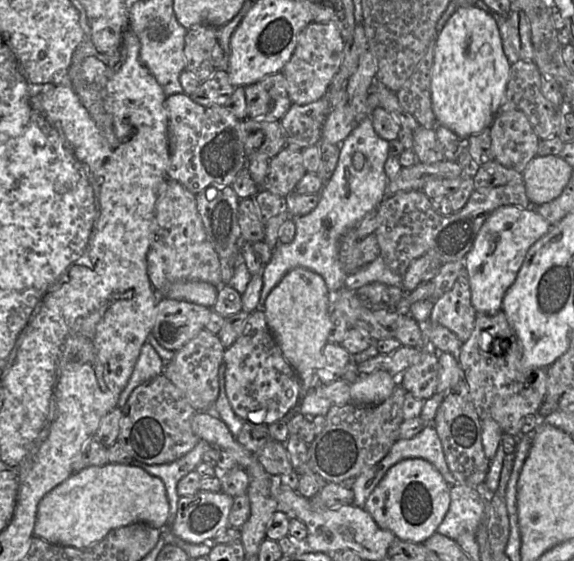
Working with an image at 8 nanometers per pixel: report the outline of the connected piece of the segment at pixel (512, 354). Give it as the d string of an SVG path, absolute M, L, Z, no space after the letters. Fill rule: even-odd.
M500 310L493 316L477 312L474 329L467 341L455 354L464 371L464 380L469 388L469 393L475 409L481 419L491 418L495 420L504 433L515 437L521 436L522 419L528 414L536 414L542 405L547 393L547 368L526 368L522 364L522 346L510 326L505 313ZM496 337L507 339L510 343L508 350L502 355L491 352L492 342Z

